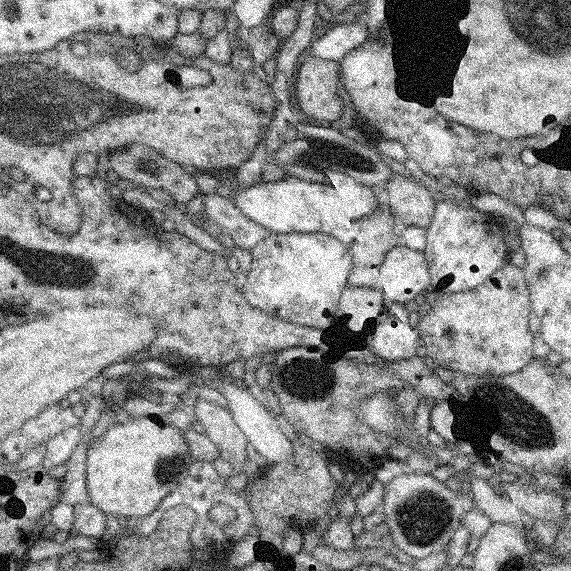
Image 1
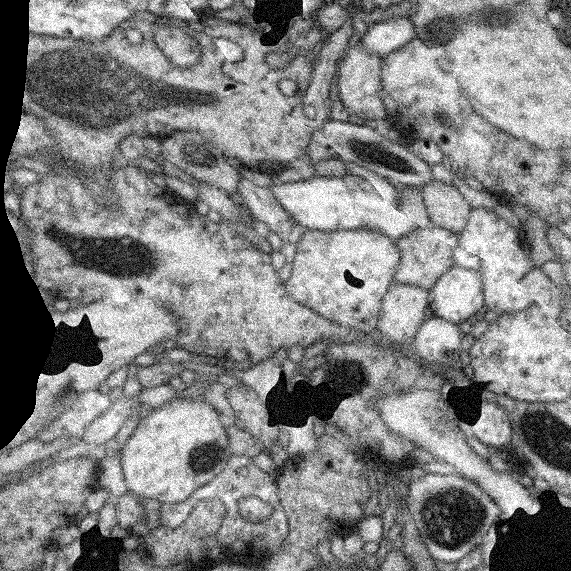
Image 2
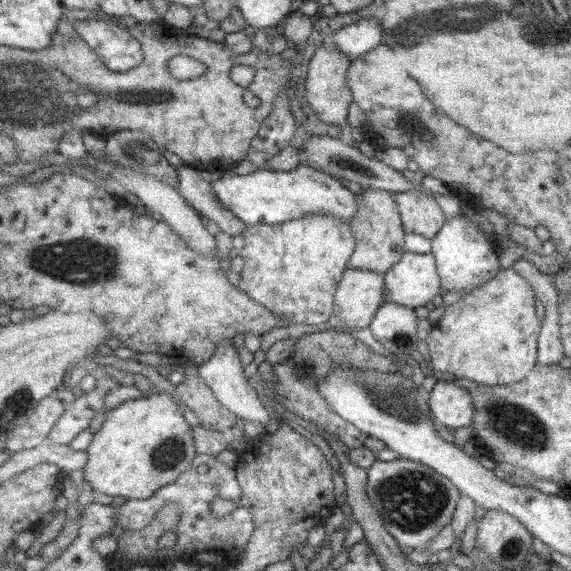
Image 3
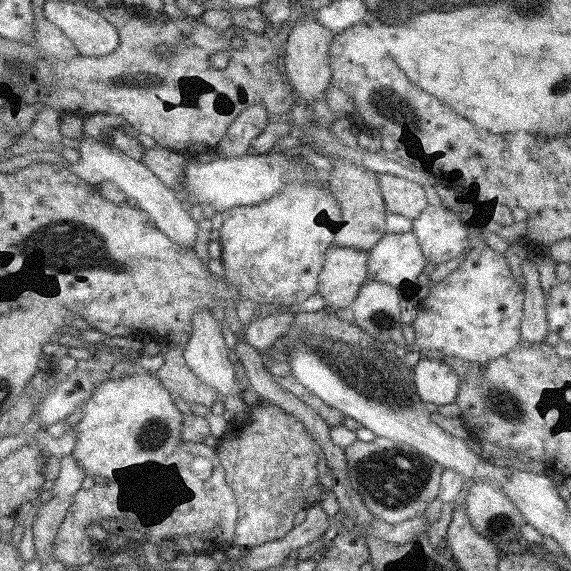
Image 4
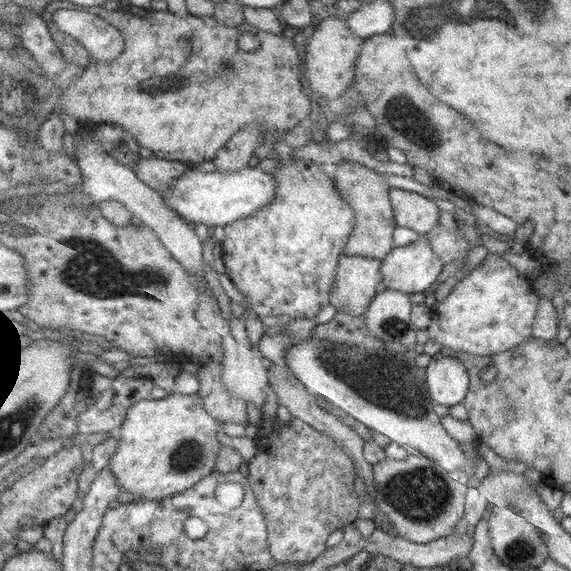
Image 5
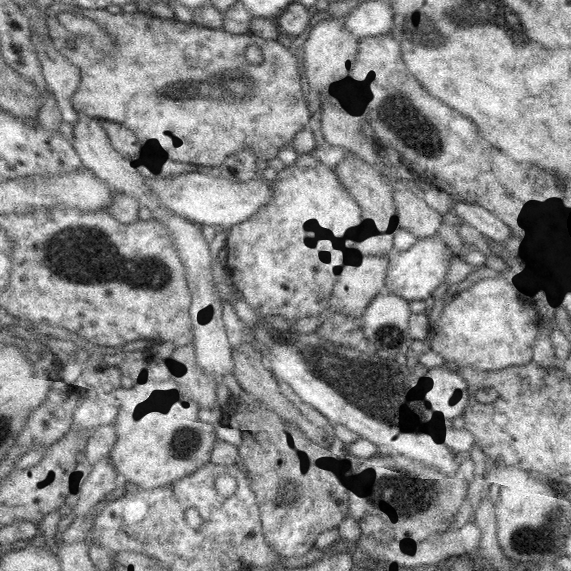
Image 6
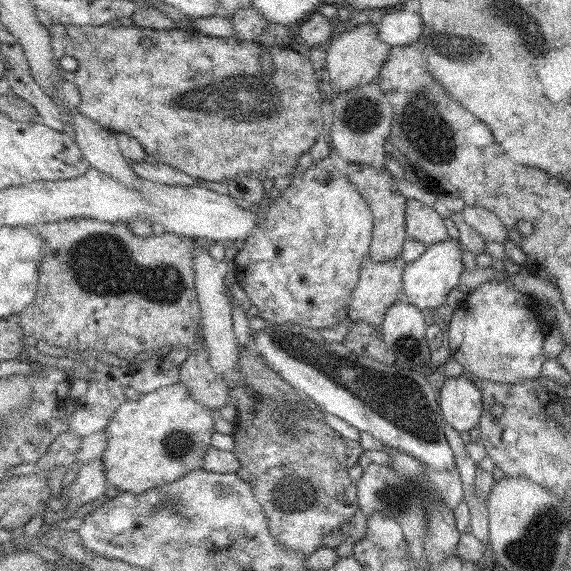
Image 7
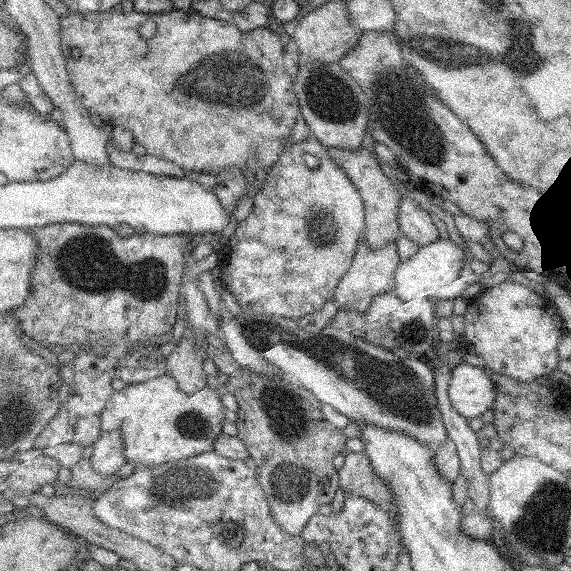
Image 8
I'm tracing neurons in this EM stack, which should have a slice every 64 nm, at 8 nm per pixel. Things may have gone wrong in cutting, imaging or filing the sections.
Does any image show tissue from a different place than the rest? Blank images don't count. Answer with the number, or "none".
none

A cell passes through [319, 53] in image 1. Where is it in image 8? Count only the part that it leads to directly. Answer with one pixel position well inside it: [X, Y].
[372, 13]

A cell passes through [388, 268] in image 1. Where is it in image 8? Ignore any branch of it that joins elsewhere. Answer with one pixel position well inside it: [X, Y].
[419, 281]

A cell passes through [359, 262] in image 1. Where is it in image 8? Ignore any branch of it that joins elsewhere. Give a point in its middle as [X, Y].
[381, 197]

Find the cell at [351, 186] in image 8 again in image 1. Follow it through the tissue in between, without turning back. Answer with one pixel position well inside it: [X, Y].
[301, 277]

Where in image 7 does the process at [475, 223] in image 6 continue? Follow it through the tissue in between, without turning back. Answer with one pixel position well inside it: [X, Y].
[489, 227]

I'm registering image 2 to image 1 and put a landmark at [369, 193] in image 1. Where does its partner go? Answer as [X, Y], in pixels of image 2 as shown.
[404, 193]

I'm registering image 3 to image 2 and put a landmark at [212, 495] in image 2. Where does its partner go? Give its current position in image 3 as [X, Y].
[175, 494]

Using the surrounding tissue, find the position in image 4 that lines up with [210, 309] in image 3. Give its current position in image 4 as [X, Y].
[191, 293]

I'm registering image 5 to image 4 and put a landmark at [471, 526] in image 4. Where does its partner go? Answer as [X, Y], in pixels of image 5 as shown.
[491, 554]

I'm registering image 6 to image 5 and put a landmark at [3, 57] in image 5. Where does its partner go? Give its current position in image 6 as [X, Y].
[3, 57]

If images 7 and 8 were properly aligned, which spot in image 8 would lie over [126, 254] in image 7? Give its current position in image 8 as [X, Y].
[110, 253]

